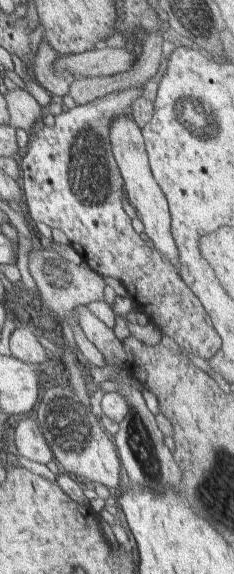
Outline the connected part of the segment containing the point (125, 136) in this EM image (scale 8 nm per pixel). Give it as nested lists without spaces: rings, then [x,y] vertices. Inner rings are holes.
[[[131,116],[114,117],[109,126],[109,141],[113,157],[123,178],[126,196],[144,224],[144,233],[154,242],[154,248],[159,250],[161,255],[167,256],[178,268],[179,254],[171,232],[171,214],[167,198],[152,174],[141,128]]]

